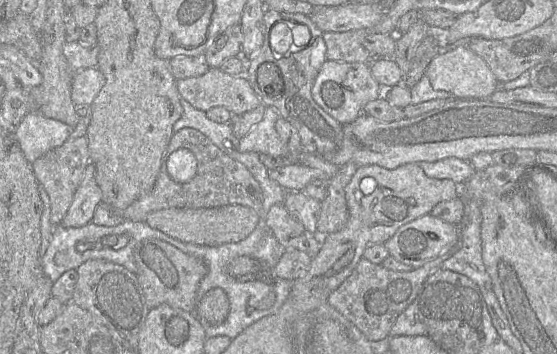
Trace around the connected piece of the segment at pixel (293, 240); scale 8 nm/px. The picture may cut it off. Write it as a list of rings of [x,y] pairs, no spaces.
[[[284,204],[273,205],[270,208],[265,224],[285,249],[297,249],[307,253],[312,259],[319,253],[321,239],[318,234],[310,233],[290,215]]]

